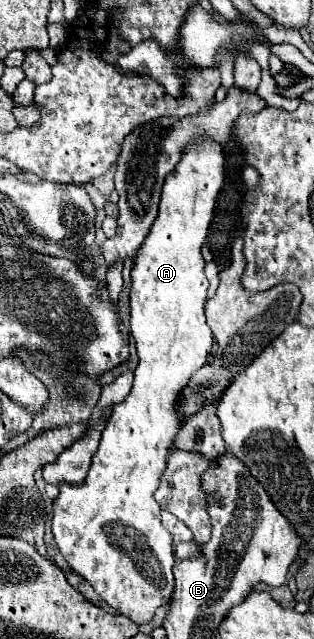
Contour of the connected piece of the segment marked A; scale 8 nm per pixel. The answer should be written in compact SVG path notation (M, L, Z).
M198 141L198 145L194 143L184 149L178 167L166 175L158 219L152 225L132 269L130 333L136 341L140 357L134 371L132 391L114 407L84 483L60 483L60 495L52 501L52 535L70 569L82 575L110 607L130 617L134 623L152 621L154 611L166 605L174 591L172 537L160 523L160 505L154 499L154 491L158 489L160 475L166 469L168 449L182 425L176 411L178 395L188 383L190 375L206 363L208 349L214 343L204 315L208 279L204 275L200 247L206 241L216 197L225 182L225 169L225 157L220 145L214 141Z

